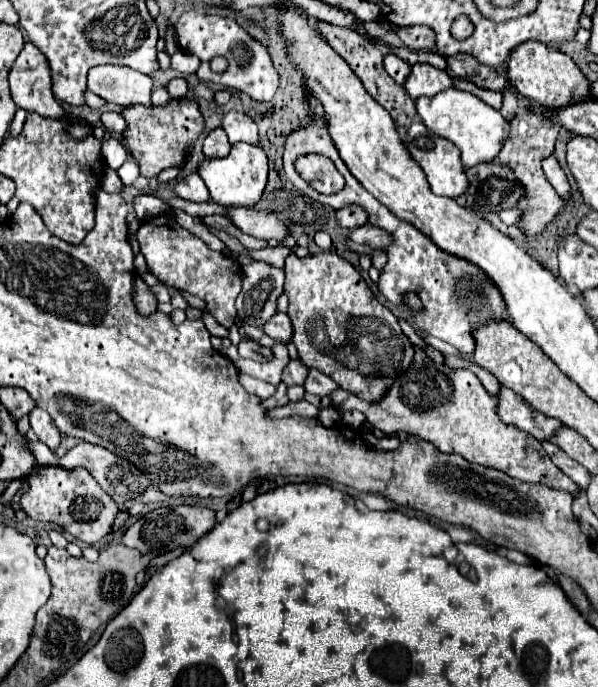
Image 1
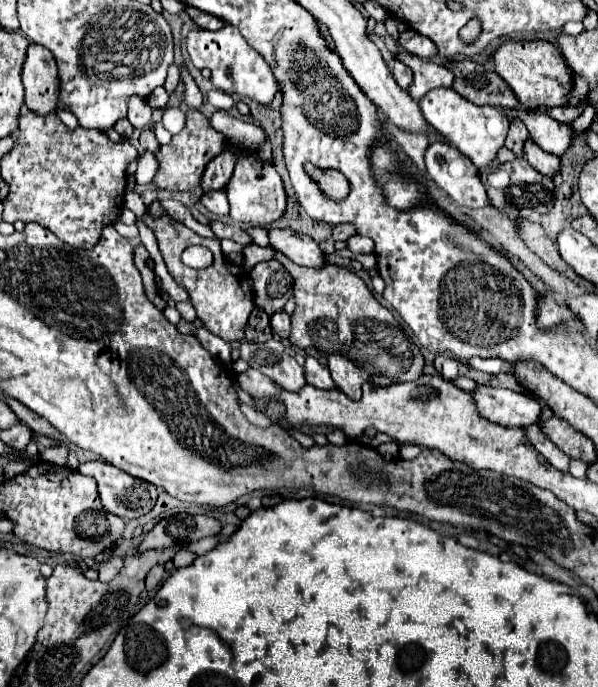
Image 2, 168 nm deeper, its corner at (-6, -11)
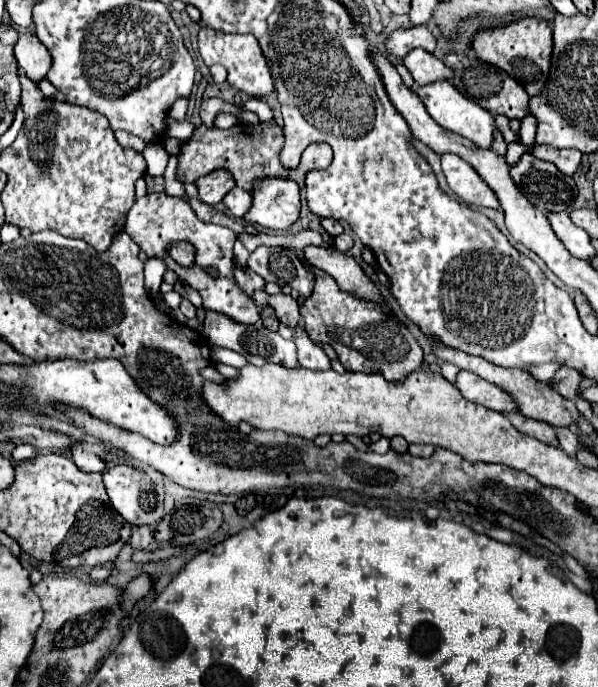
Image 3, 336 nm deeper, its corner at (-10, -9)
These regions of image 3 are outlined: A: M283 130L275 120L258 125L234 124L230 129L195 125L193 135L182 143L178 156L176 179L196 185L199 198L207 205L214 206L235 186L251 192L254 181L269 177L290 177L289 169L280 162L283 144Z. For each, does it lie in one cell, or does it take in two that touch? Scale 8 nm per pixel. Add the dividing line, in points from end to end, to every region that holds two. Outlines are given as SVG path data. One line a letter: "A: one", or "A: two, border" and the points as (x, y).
A: two, border (195, 183), (201, 176), (215, 168), (221, 167), (231, 173), (236, 185)

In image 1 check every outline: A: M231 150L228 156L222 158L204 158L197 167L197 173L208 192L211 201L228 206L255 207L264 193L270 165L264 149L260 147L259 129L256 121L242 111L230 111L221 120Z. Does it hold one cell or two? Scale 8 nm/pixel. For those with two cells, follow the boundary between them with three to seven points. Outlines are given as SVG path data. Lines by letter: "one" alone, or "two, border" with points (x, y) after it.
A: two, border (231, 145), (238, 141), (259, 145)

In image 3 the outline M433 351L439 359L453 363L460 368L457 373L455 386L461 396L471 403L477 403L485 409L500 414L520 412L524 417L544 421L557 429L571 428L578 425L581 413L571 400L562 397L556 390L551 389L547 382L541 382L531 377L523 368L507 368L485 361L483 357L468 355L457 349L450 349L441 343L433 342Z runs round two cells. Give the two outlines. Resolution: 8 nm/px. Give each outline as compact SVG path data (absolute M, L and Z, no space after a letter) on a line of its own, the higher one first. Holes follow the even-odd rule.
M433 342L433 351L439 359L445 362L457 365L461 370L472 371L475 375L480 375L484 380L490 381L504 391L508 391L513 399L516 399L517 408L519 412L530 419L537 419L537 421L544 421L548 425L557 429L571 428L578 425L581 413L571 400L562 397L556 390L551 389L547 382L541 382L531 377L529 373L523 371L523 368L507 368L494 365L492 362L485 361L483 357L476 357L468 355L457 349L450 349L441 343Z
M461 370L457 373L455 386L461 396L471 403L477 403L485 409L496 411L500 414L519 412L516 399L504 389L500 389L490 381L484 380L472 371Z

